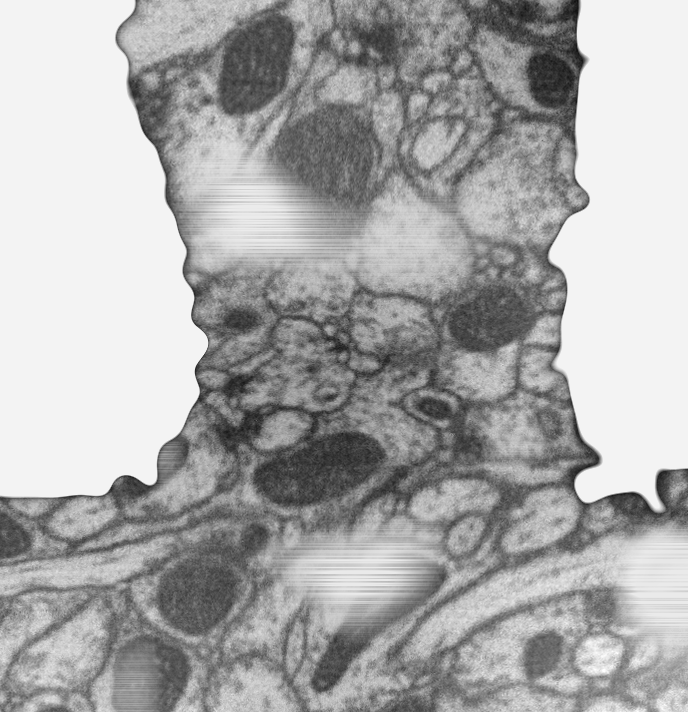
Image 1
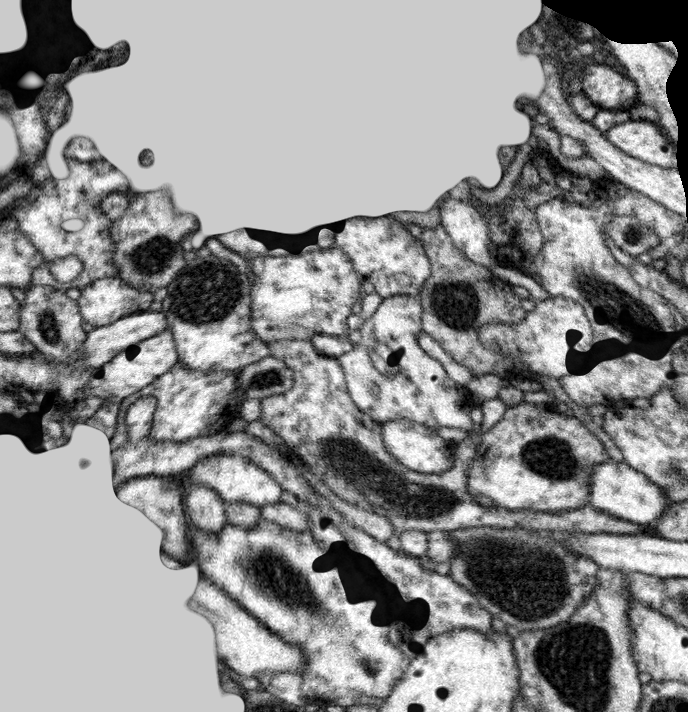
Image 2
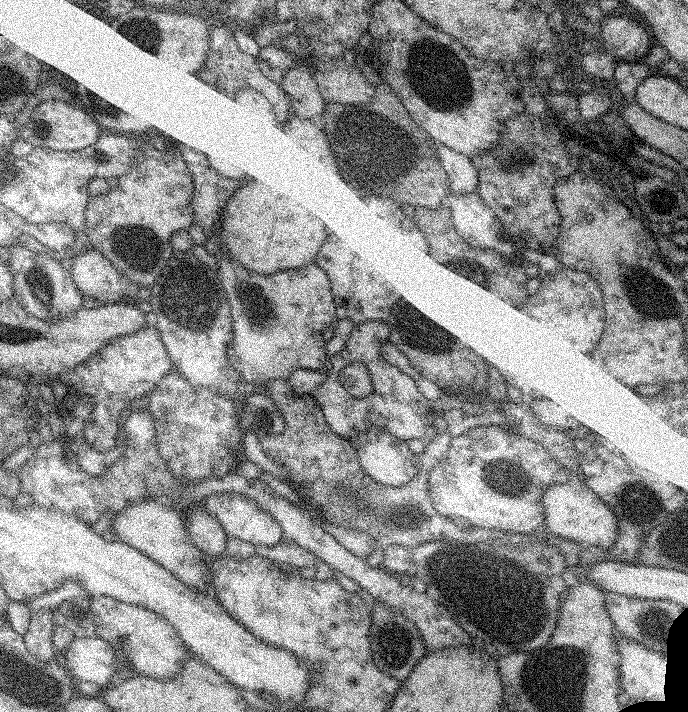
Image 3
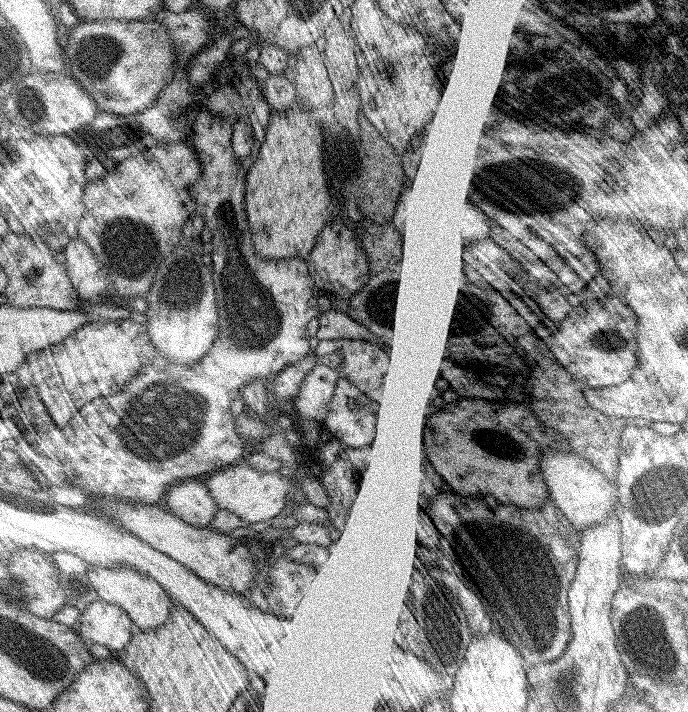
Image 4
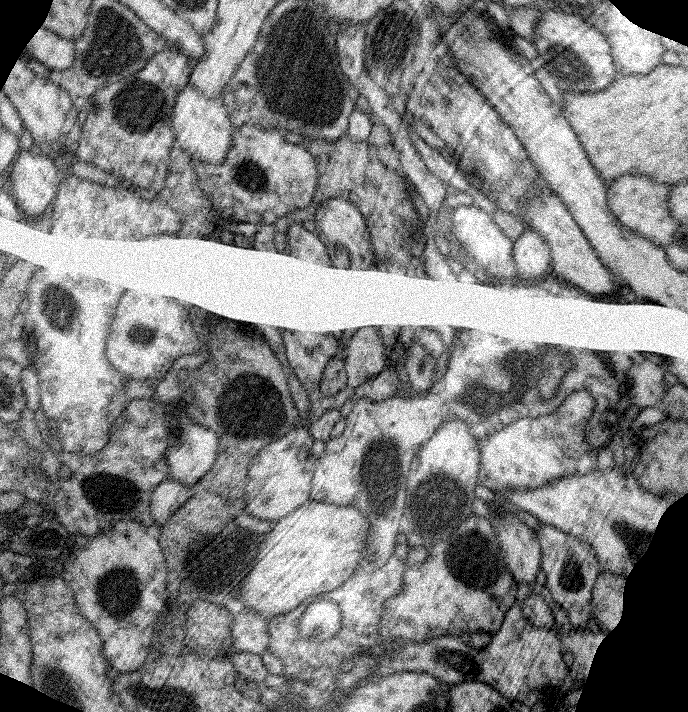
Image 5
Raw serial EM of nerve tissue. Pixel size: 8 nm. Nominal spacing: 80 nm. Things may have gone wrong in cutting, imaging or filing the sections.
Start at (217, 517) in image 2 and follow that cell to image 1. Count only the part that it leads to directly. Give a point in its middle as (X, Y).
(461, 538)

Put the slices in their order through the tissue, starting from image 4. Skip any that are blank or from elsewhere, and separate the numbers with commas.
4, 5, 3, 2, 1

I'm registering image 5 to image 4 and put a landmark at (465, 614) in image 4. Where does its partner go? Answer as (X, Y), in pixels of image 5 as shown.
(356, 52)

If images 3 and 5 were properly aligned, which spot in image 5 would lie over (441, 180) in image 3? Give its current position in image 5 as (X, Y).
(186, 510)

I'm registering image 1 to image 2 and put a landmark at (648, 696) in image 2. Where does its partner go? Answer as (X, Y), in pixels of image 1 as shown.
(79, 706)

